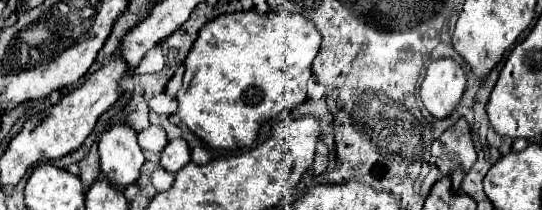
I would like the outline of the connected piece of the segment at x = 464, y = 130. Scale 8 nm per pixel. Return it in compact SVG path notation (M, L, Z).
M459 119L439 139L435 139L431 145L431 155L437 159L435 165L443 175L451 175L455 171L467 173L475 163L475 149L467 121Z

